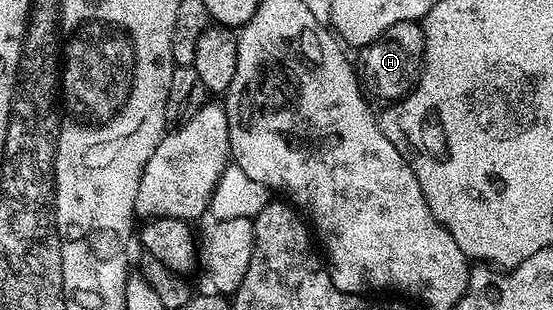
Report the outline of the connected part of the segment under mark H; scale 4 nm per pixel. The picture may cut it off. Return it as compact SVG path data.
M414 20L409 22L397 22L397 26L389 26L385 34L381 34L371 44L358 49L359 64L357 60L357 80L362 91L368 97L376 96L382 102L395 102L407 95L409 89L414 85L421 67L423 54L423 29Z

